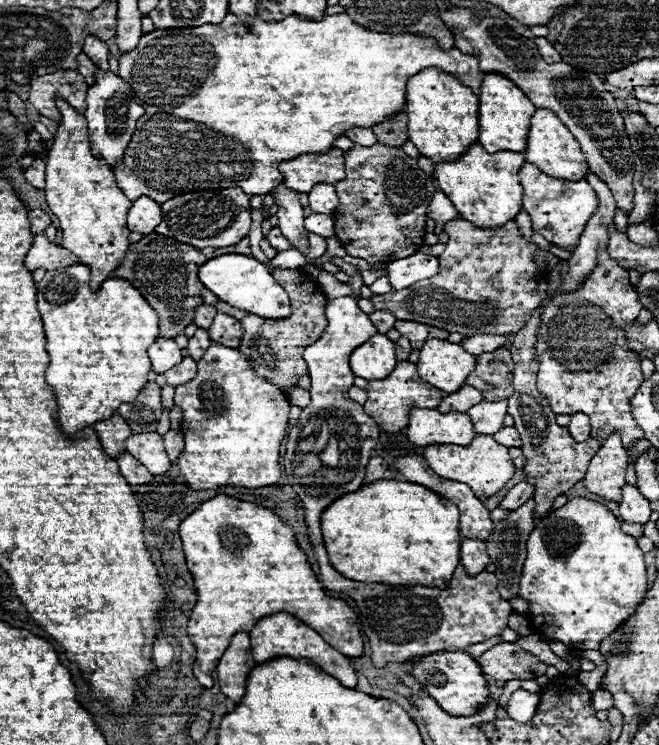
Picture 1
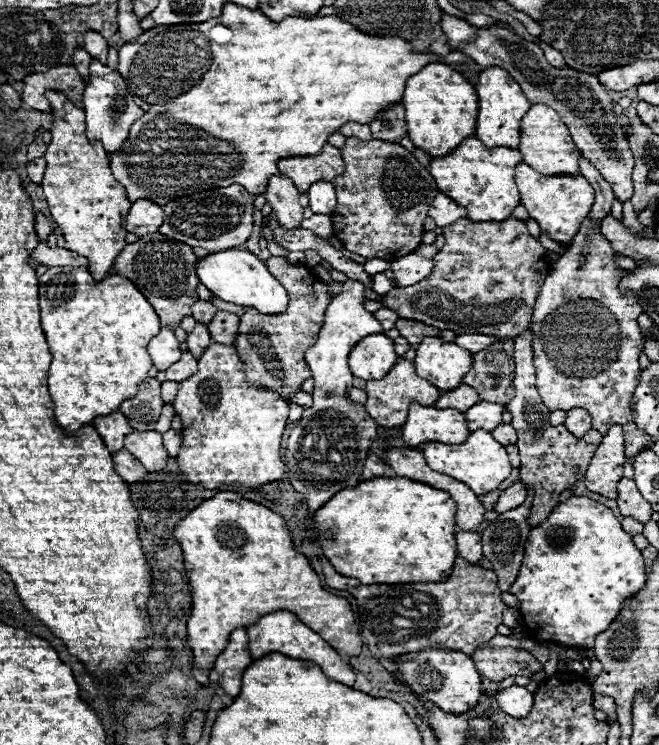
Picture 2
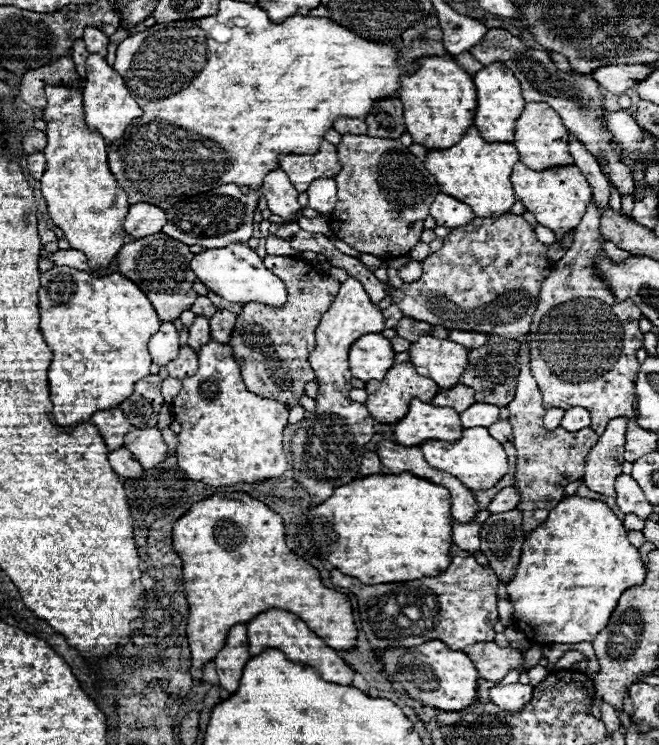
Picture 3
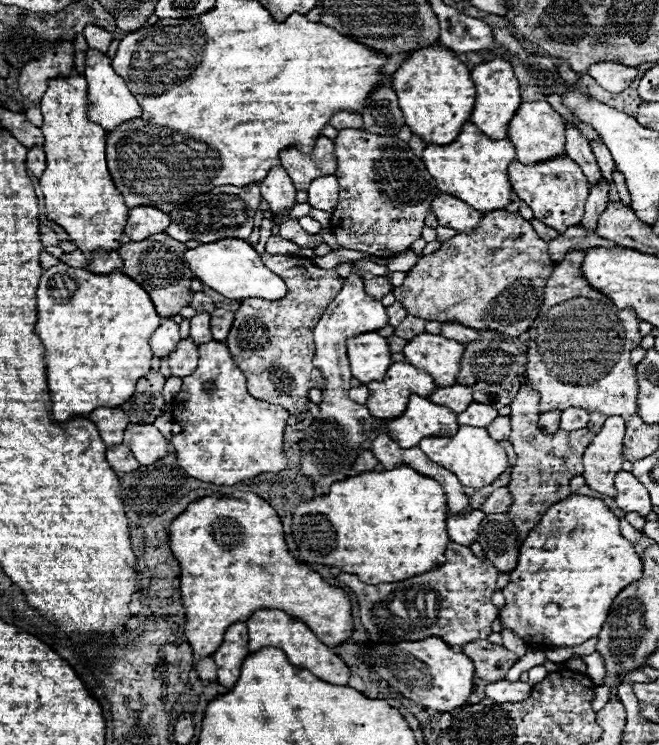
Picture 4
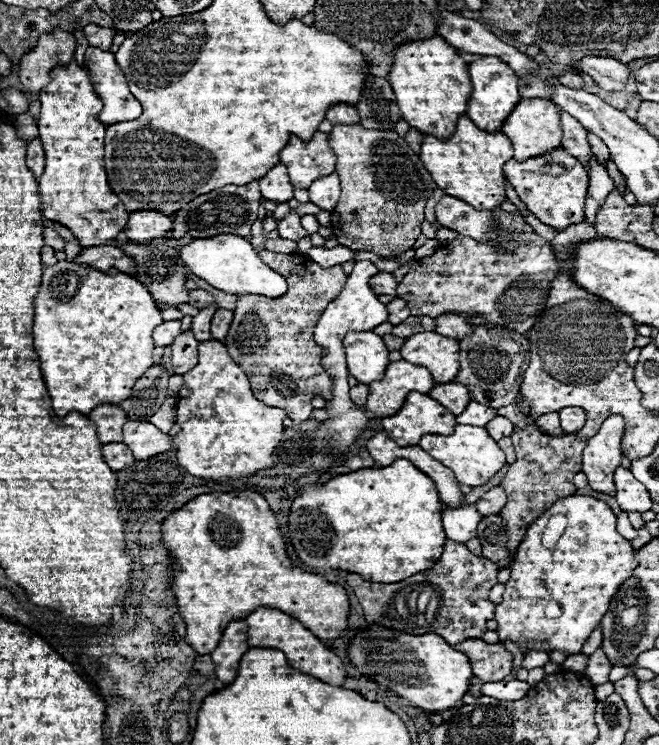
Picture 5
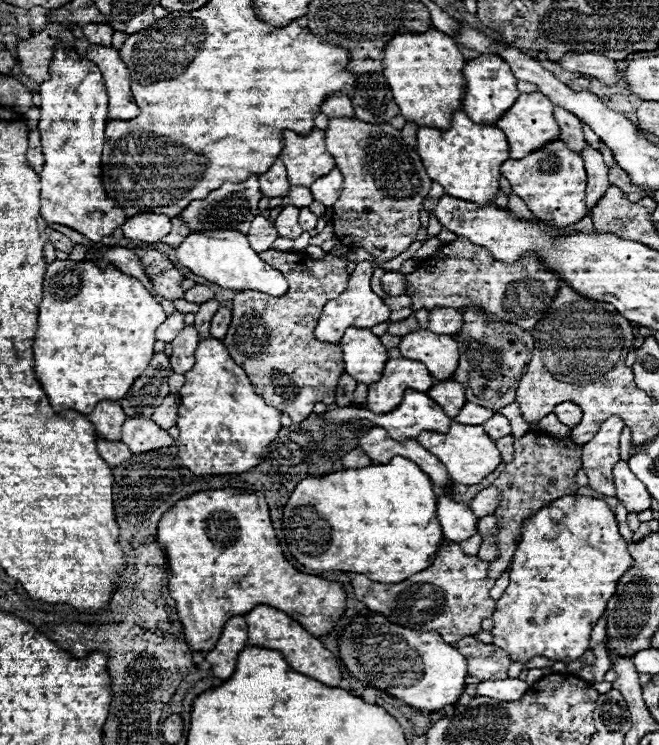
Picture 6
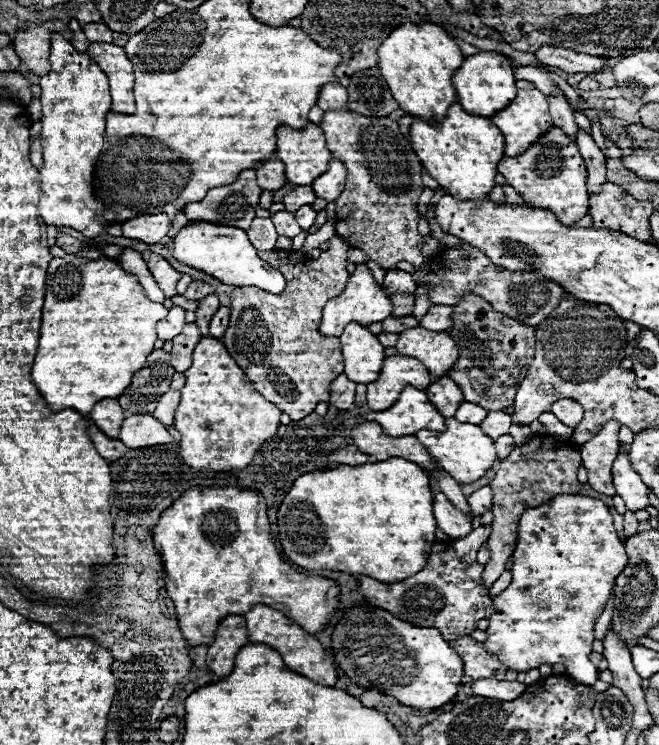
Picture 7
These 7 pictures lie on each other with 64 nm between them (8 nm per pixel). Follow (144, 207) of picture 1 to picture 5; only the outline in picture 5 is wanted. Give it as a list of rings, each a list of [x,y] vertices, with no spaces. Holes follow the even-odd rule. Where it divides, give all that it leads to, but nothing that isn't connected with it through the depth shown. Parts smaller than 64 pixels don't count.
[[[136,210],[130,214],[130,220],[124,228],[128,240],[132,242],[148,242],[156,236],[168,234],[172,228],[172,220],[156,210]]]

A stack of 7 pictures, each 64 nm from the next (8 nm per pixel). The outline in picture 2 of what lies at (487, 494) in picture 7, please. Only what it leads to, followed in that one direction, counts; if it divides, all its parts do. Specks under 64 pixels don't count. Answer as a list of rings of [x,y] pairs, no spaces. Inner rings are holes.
[[[516,482],[516,484],[512,484],[510,488],[506,488],[506,490],[500,494],[494,510],[496,510],[496,512],[506,512],[508,508],[520,506],[520,504],[524,502],[524,498],[526,498],[526,488],[524,488],[524,484]]]

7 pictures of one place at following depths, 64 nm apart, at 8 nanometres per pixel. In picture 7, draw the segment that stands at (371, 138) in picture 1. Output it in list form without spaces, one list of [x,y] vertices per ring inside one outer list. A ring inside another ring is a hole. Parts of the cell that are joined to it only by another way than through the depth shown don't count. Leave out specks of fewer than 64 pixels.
[[[326,84],[320,92],[318,106],[322,110],[348,110],[348,92],[340,84]]]

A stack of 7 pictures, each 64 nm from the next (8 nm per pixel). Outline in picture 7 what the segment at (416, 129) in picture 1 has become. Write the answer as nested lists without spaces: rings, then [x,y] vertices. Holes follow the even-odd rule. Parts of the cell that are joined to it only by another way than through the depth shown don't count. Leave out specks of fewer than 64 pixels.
[[[430,22],[402,24],[384,40],[384,44],[378,48],[378,56],[380,74],[388,82],[394,100],[406,114],[428,124],[436,124],[442,122],[448,114],[448,108],[458,102],[452,76],[464,62],[464,56],[454,38],[440,26]]]

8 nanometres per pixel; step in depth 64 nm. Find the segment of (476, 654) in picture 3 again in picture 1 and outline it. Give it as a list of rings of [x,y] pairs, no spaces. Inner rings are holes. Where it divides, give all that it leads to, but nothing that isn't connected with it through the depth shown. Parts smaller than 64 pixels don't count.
[[[502,642],[488,652],[484,652],[478,660],[480,668],[486,672],[486,676],[494,680],[534,680],[542,674],[546,674],[548,664],[540,662],[532,652],[526,652],[524,648]]]

